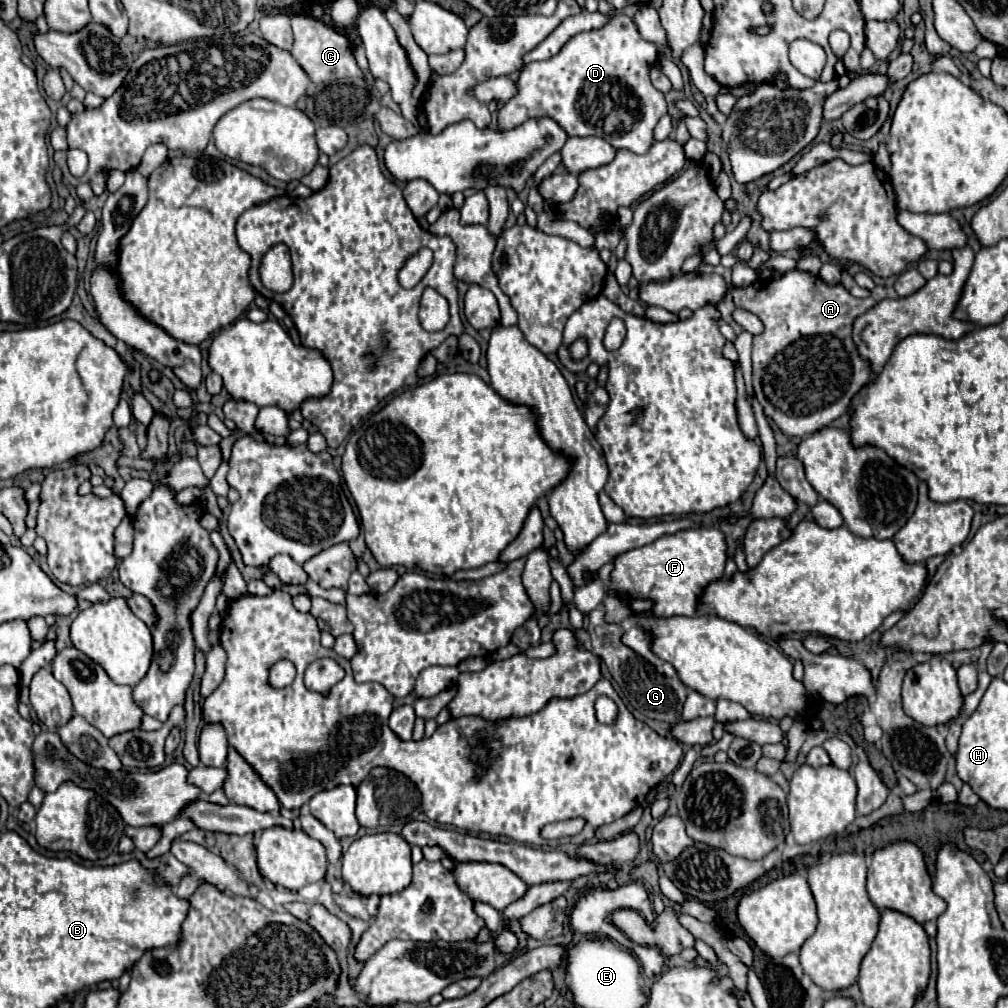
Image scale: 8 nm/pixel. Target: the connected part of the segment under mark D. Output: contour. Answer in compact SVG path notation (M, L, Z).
M616 13L610 17L610 23L604 29L592 33L578 33L576 37L572 37L572 41L568 41L568 45L564 45L564 49L560 49L556 57L524 65L516 79L518 93L498 109L498 129L510 131L532 117L552 117L560 123L560 127L566 129L570 137L598 135L616 149L646 153L654 143L652 131L658 119L666 113L664 93L654 89L654 85L650 83L650 69L656 65L656 61L656 45L642 39L634 21L628 15Z

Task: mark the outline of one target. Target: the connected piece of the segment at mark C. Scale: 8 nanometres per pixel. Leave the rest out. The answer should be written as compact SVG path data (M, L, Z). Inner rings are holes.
M292 15L290 23L294 31L294 45L290 49L290 55L300 63L314 85L328 85L330 81L346 77L362 77L362 71L354 59L354 47L342 33L308 15Z

